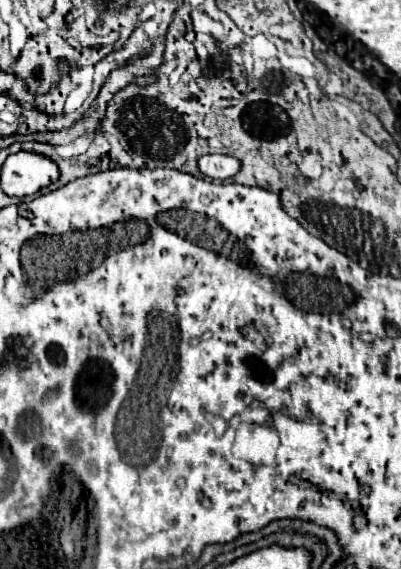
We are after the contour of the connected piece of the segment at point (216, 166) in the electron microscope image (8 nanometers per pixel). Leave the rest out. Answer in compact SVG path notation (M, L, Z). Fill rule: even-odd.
M204 154L198 160L198 170L208 178L232 178L240 170L240 162L226 154Z

